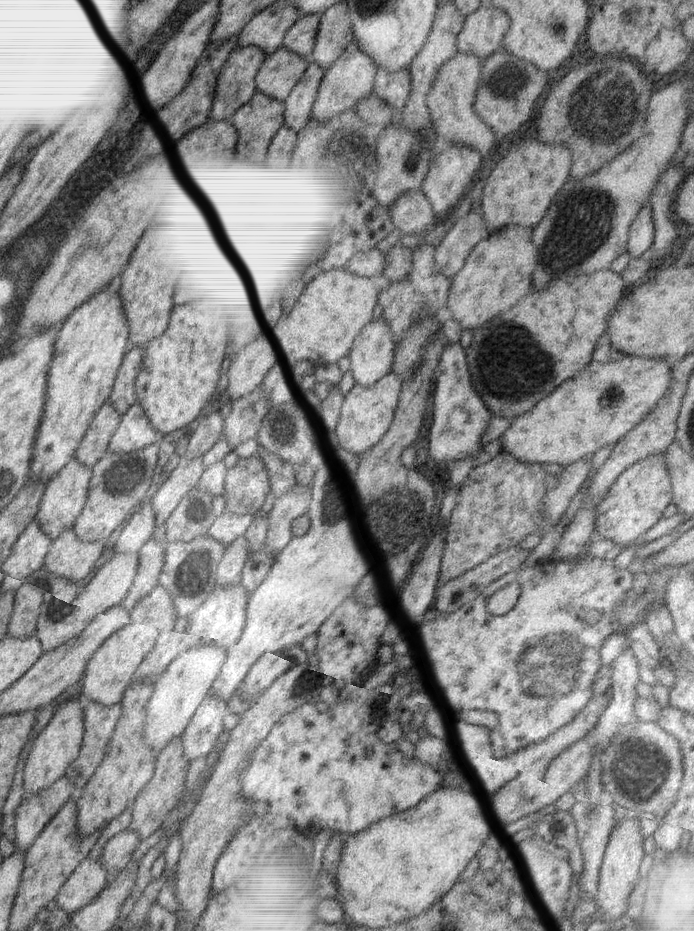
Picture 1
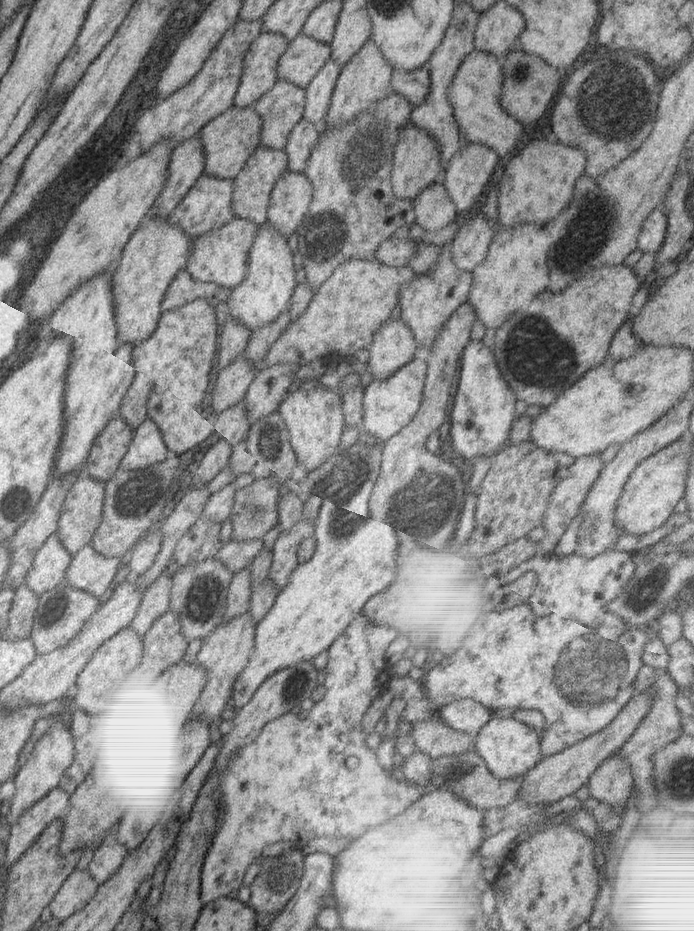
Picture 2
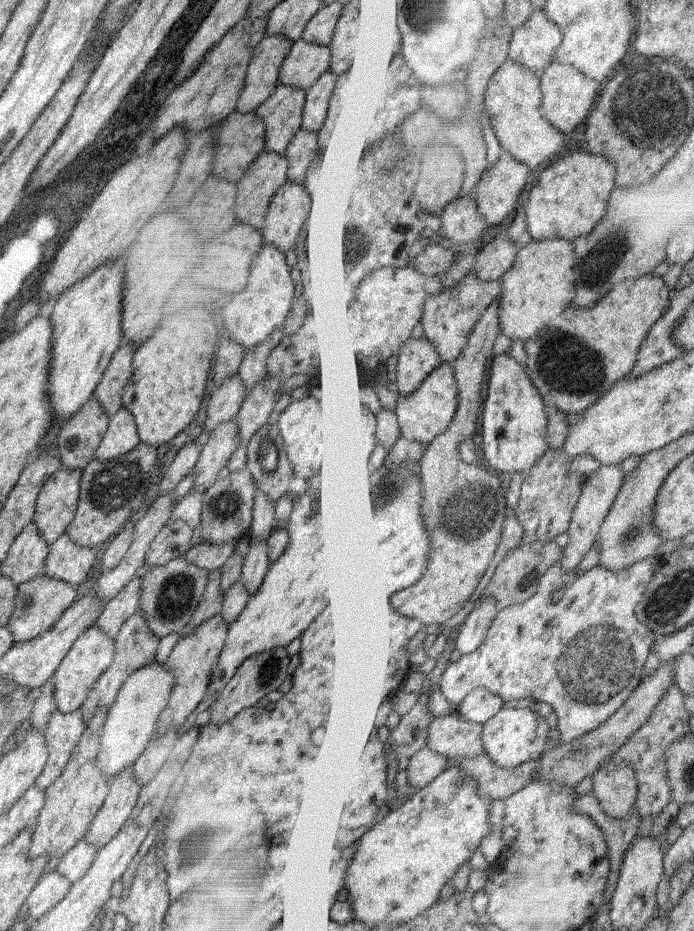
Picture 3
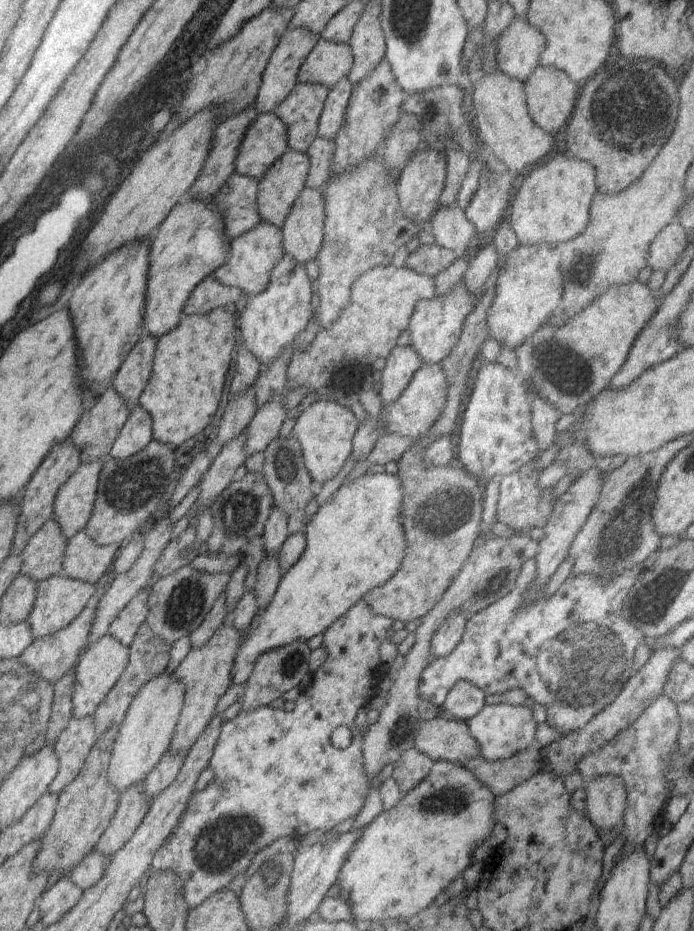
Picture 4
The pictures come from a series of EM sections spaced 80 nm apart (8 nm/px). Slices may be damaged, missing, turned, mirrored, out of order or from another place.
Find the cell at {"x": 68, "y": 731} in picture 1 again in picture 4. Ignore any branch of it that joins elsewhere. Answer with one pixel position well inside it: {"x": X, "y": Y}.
{"x": 24, "y": 785}

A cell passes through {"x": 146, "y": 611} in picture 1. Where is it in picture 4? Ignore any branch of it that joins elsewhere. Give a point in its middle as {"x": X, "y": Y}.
{"x": 149, "y": 656}

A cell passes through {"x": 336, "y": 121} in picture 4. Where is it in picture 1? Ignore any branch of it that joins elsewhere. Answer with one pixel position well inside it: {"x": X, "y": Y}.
{"x": 298, "y": 107}

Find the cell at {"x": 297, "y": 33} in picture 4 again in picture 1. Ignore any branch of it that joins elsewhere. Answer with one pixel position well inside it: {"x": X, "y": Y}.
{"x": 236, "y": 85}

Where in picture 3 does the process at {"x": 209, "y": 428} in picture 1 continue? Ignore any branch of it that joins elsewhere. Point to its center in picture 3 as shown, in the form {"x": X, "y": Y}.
{"x": 182, "y": 466}

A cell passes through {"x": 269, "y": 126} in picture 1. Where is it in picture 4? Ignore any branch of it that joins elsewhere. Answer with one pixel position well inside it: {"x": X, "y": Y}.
{"x": 302, "y": 110}

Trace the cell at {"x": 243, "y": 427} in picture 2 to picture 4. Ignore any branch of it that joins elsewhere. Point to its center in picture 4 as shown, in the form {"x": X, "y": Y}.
{"x": 231, "y": 458}

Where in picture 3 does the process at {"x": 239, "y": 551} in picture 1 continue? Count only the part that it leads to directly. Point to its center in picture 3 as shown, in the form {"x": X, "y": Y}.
{"x": 211, "y": 604}

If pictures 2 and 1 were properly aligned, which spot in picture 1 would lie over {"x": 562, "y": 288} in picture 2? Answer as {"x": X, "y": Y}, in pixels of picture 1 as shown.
{"x": 546, "y": 298}

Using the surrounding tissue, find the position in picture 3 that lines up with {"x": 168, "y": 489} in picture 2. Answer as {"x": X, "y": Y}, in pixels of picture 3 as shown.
{"x": 141, "y": 481}

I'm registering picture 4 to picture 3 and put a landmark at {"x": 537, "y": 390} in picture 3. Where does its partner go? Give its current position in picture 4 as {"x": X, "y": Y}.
{"x": 523, "y": 390}

